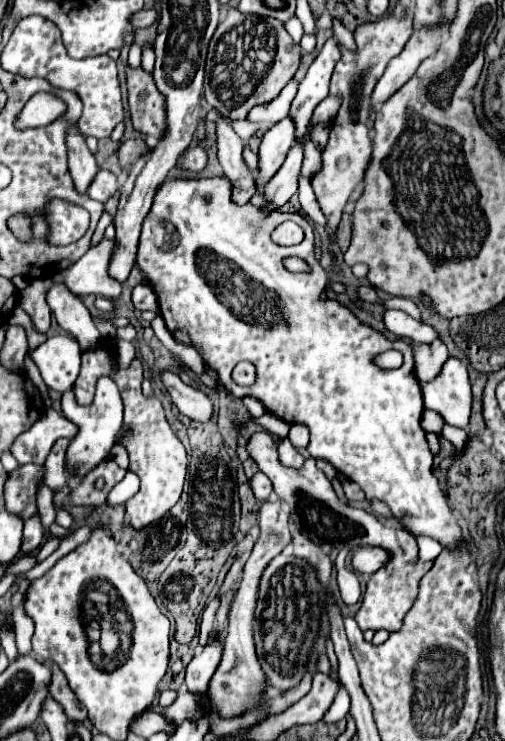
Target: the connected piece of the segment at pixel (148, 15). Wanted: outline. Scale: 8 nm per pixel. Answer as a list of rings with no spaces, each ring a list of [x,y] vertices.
[[[141,9],[131,17],[131,23],[135,29],[139,29],[139,27],[149,27],[155,19],[157,19],[155,9]]]

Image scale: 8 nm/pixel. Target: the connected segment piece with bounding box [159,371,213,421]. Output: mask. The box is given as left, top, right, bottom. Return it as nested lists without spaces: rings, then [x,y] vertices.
[[[161,371],[161,383],[165,391],[171,395],[171,401],[177,405],[179,413],[195,419],[195,421],[209,421],[213,415],[213,403],[207,395],[203,395],[199,389],[193,389],[191,385],[183,383],[177,373],[173,371]]]

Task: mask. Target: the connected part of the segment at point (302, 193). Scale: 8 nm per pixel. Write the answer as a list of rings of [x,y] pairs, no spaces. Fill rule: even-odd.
[[[299,177],[299,189],[297,189],[297,195],[299,195],[299,205],[301,209],[307,213],[307,217],[311,221],[315,221],[317,225],[325,225],[325,215],[321,213],[319,209],[319,203],[315,199],[315,193],[313,193],[313,187],[311,187],[311,179],[307,177]]]

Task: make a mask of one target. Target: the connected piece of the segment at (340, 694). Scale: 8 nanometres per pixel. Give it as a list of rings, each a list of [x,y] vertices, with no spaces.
[[[339,681],[339,691],[337,691],[337,695],[335,695],[335,699],[333,699],[333,703],[331,703],[331,707],[327,709],[327,713],[323,715],[321,721],[323,721],[323,723],[341,721],[341,719],[347,715],[349,705],[351,705],[351,697],[349,697],[345,685]]]

